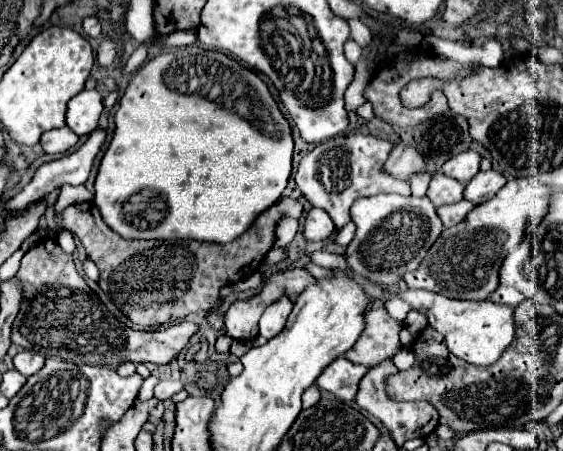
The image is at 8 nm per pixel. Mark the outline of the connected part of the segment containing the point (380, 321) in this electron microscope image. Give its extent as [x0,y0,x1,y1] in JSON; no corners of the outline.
[345,307,401,367]

